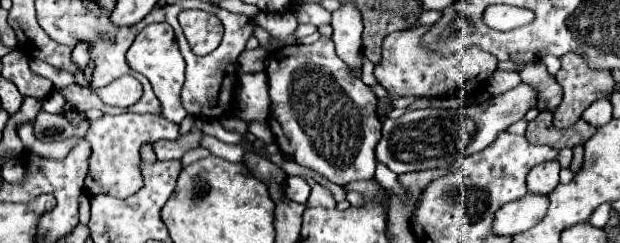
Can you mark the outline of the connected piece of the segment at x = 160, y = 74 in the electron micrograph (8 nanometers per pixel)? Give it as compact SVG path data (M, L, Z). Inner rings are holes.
M153 23L147 25L133 41L133 47L129 47L127 51L127 63L133 71L144 75L153 87L153 93L157 95L159 103L161 103L161 117L173 121L173 123L181 123L183 117L187 115L187 111L181 107L179 101L179 91L183 87L185 80L185 60L179 53L173 29L167 23Z

